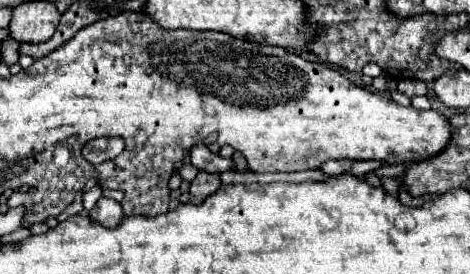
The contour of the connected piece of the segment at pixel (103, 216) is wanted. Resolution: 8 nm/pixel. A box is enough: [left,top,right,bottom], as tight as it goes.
[90,197,124,229]

